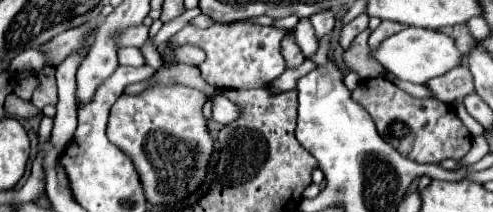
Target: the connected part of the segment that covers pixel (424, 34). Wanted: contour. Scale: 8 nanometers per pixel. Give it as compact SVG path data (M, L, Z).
M411 26L385 38L375 50L371 50L371 56L395 78L409 80L413 84L425 84L427 80L441 76L447 70L461 64L461 54L457 52L453 38L437 30L423 30L423 28L411 28Z

